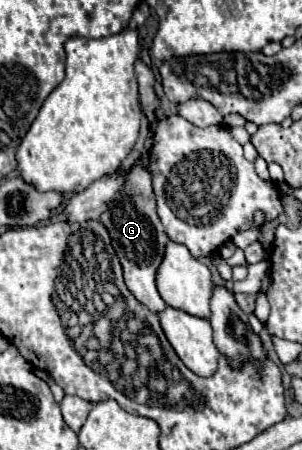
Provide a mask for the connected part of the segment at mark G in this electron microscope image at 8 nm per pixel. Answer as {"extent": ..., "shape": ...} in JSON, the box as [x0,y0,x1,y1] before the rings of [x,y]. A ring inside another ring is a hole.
{"extent":[99,148,169,314],"shape":[[[153,148],[141,154],[135,164],[131,166],[127,180],[123,182],[123,188],[119,190],[117,198],[113,198],[107,206],[107,210],[101,214],[99,222],[107,228],[111,236],[111,244],[119,256],[119,262],[123,266],[123,276],[129,292],[143,304],[147,306],[153,314],[159,314],[165,310],[165,302],[159,296],[155,288],[155,274],[161,266],[165,246],[169,242],[165,228],[157,216],[157,204],[155,204],[155,192],[153,192],[153,174],[149,170],[153,158]]]}

